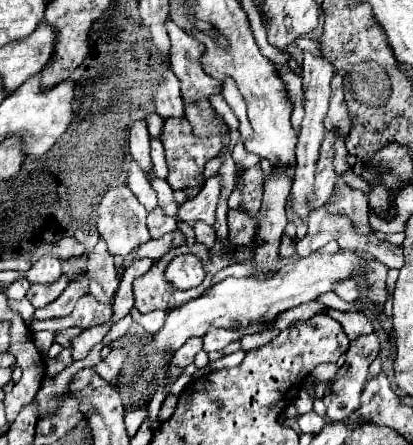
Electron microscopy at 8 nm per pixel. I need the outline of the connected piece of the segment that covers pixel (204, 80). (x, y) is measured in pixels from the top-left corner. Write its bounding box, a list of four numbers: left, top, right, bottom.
[165,18,221,102]

